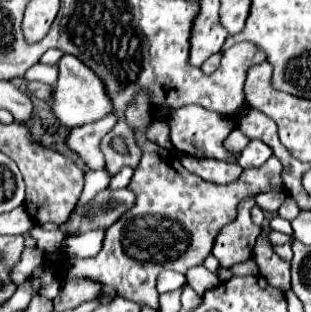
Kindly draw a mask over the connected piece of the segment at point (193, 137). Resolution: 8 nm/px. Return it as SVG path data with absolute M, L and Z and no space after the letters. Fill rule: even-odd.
M201 105L179 107L179 111L175 111L169 121L169 131L171 131L169 137L171 137L171 143L175 145L177 151L181 151L183 155L195 157L195 159L217 159L217 161L225 161L225 163L237 163L240 156L240 154L233 155L223 145L227 135L233 129L235 129L235 121L231 117L223 117L219 113L207 111Z

